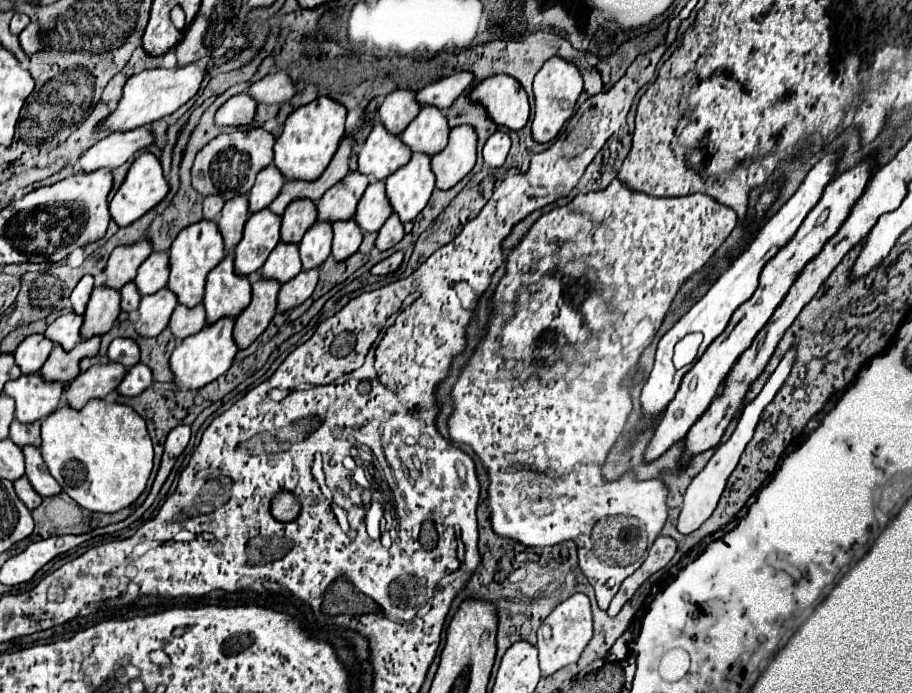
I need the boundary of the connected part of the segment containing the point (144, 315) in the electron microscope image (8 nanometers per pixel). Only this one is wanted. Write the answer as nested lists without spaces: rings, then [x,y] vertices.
[[[162,288],[160,292],[152,294],[152,296],[144,296],[140,300],[140,308],[138,308],[138,322],[136,322],[136,332],[140,336],[152,338],[158,336],[166,326],[168,320],[176,308],[176,296],[172,292],[168,292],[166,288]]]

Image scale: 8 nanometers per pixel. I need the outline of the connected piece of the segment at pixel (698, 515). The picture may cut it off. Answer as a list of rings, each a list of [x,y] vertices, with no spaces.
[[[792,348],[792,350],[786,352],[786,356],[784,356],[782,362],[778,364],[776,372],[768,378],[768,382],[766,382],[766,386],[762,388],[762,392],[744,408],[742,418],[740,418],[736,430],[734,430],[734,434],[730,436],[730,440],[724,442],[724,444],[720,444],[720,446],[716,448],[716,452],[714,452],[714,456],[710,458],[710,462],[706,464],[706,468],[690,482],[690,486],[688,486],[688,490],[686,490],[686,494],[684,494],[684,504],[682,504],[682,508],[680,508],[680,516],[678,516],[678,524],[676,524],[676,530],[678,530],[680,534],[684,534],[684,536],[686,536],[686,534],[692,534],[694,530],[700,528],[700,524],[704,524],[704,522],[712,516],[712,512],[714,512],[714,508],[716,508],[716,504],[718,504],[718,500],[720,500],[720,496],[722,496],[722,492],[724,492],[724,486],[726,486],[728,476],[730,476],[732,470],[736,468],[740,454],[744,452],[746,444],[748,444],[750,438],[754,436],[754,428],[756,428],[756,424],[758,424],[758,418],[760,418],[762,410],[772,402],[772,398],[776,396],[776,392],[780,390],[780,386],[782,386],[784,380],[788,378],[790,368],[792,368],[792,364],[794,364],[794,358],[796,358],[796,350]]]

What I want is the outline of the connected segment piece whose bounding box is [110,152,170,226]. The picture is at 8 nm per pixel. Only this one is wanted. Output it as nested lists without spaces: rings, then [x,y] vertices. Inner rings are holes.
[[[146,152],[146,154],[140,154],[134,164],[130,166],[128,170],[128,176],[124,180],[124,184],[120,186],[120,190],[114,194],[112,202],[110,202],[110,216],[112,220],[118,224],[118,226],[128,226],[132,222],[136,222],[138,218],[142,218],[148,210],[152,210],[156,204],[160,204],[166,194],[170,190],[170,184],[168,180],[164,178],[162,174],[162,166],[160,166],[160,160]]]

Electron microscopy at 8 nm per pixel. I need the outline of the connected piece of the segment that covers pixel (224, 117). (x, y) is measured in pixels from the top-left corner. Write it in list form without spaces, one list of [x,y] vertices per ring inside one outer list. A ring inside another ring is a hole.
[[[236,94],[232,96],[218,112],[216,124],[218,126],[248,126],[256,114],[256,100],[250,94]]]

